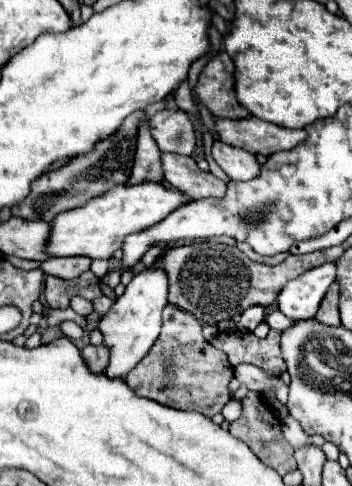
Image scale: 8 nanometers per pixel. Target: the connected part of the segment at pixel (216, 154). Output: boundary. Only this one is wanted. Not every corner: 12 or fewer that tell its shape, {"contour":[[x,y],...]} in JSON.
{"contour":[[220,141],[212,159],[234,181],[250,181],[260,163]]}

